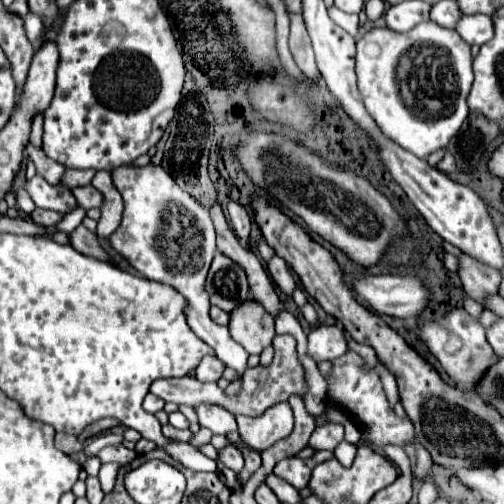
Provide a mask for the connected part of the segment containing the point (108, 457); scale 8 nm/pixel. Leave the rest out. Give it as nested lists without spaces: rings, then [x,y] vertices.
[[[109,444],[97,454],[101,462],[121,462],[121,464],[129,464],[135,456],[137,456],[135,450],[127,450],[123,444]]]

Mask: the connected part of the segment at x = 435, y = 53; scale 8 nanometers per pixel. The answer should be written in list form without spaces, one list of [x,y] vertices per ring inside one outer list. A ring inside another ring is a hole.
[[[431,20],[421,22],[405,34],[397,34],[389,28],[373,28],[357,40],[357,86],[367,112],[375,118],[383,134],[415,156],[427,158],[431,152],[445,150],[469,116],[467,94],[473,84],[471,62],[473,58],[469,44],[463,42],[455,30],[441,28]]]

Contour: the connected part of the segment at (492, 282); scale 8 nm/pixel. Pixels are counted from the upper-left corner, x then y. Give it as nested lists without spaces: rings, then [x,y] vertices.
[[[461,254],[459,258],[459,278],[463,282],[465,292],[481,302],[487,294],[495,294],[501,282],[501,276],[497,270],[491,270],[489,266],[477,262],[475,258]]]

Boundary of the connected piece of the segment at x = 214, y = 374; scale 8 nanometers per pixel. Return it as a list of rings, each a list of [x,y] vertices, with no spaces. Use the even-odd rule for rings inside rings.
[[[209,354],[207,358],[203,358],[203,360],[199,362],[199,366],[197,366],[197,370],[195,370],[195,376],[197,376],[197,380],[201,380],[201,382],[217,382],[217,380],[221,378],[223,368],[225,368],[225,364],[219,362],[215,356]]]

